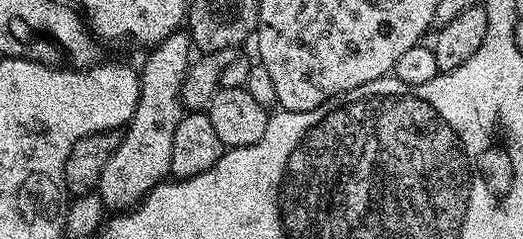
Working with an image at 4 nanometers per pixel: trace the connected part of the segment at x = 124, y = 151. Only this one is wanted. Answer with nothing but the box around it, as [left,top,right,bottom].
[96,30,192,210]

